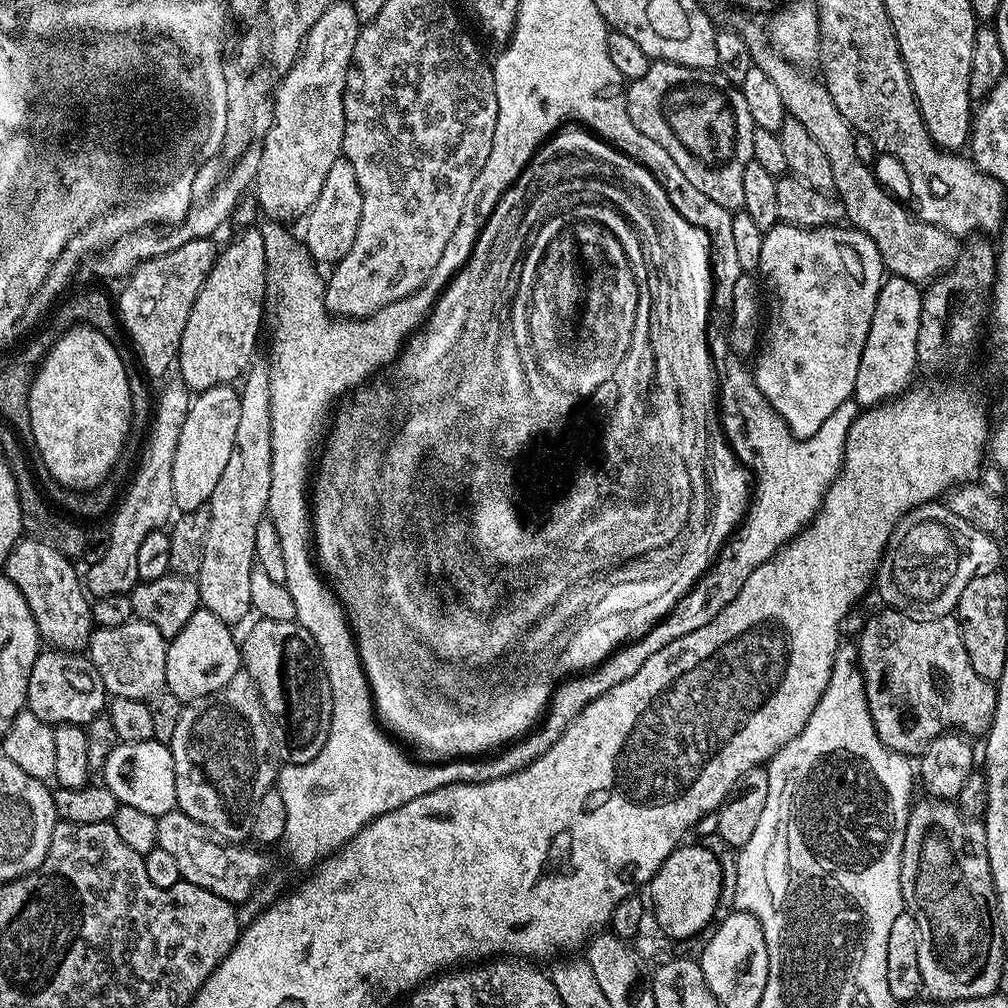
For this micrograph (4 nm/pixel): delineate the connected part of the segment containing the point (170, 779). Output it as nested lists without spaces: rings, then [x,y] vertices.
[[[156,739],[146,742],[117,743],[110,750],[102,769],[102,784],[108,788],[120,804],[134,806],[151,816],[161,816],[176,808],[176,775],[172,749]]]

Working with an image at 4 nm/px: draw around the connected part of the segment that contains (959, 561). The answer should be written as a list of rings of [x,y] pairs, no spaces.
[[[944,502],[923,504],[910,510],[894,526],[888,544],[884,547],[884,557],[876,569],[874,588],[880,591],[883,603],[889,608],[899,608],[901,612],[919,614],[924,618],[947,616],[957,611],[962,590],[975,576],[997,571],[1000,548],[993,537],[976,529],[965,518],[951,512]]]

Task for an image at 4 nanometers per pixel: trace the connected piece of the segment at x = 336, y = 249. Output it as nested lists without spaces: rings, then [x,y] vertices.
[[[341,158],[334,162],[334,166],[330,166],[330,172],[326,174],[326,182],[322,182],[322,194],[318,194],[314,206],[303,221],[305,224],[302,243],[312,256],[313,261],[320,266],[323,264],[335,266],[346,254],[346,250],[350,250],[350,246],[354,246],[354,234],[358,234],[358,222],[361,218],[362,194],[358,186],[358,178],[354,178],[354,166],[350,166],[348,160]]]

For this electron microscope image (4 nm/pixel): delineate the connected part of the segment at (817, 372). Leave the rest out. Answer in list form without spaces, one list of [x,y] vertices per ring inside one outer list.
[[[777,223],[771,230],[764,233],[764,237],[762,238],[762,262],[760,263],[758,269],[759,275],[762,277],[764,275],[763,283],[766,285],[768,283],[768,288],[772,291],[772,300],[776,305],[772,308],[772,317],[767,317],[766,320],[766,335],[763,337],[762,343],[758,348],[758,355],[755,357],[756,360],[756,368],[754,367],[754,377],[757,384],[758,390],[761,391],[761,394],[765,396],[768,404],[780,415],[784,420],[786,426],[789,427],[789,430],[792,432],[792,435],[805,440],[806,438],[810,438],[814,434],[818,434],[818,426],[822,426],[823,424],[827,424],[828,419],[830,418],[830,414],[834,414],[834,410],[838,410],[838,406],[842,406],[842,402],[846,402],[847,400],[853,399],[852,391],[854,390],[854,378],[858,378],[858,362],[862,362],[862,346],[866,346],[866,334],[870,334],[870,318],[874,318],[874,306],[878,302],[878,290],[880,289],[881,284],[884,283],[886,279],[886,269],[884,263],[882,262],[882,258],[878,254],[878,246],[874,246],[874,242],[870,237],[868,237],[862,230],[858,230],[857,228],[851,226],[829,226],[827,228],[800,228],[797,224],[782,224]]]

